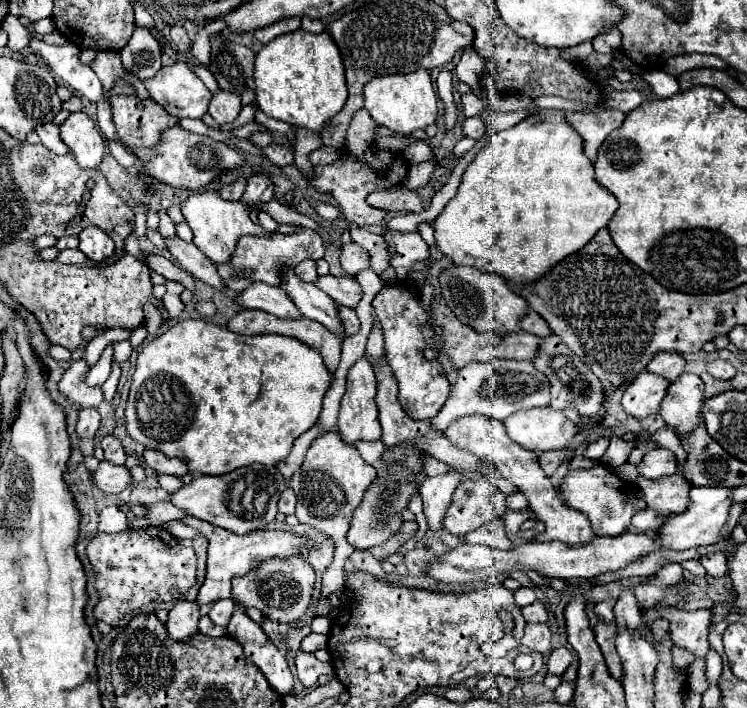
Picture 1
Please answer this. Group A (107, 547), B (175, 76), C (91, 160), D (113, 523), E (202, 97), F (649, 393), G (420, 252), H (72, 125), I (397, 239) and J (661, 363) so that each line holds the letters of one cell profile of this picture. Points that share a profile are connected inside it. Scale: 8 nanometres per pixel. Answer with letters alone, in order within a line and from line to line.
A
B E
C H
D
F
G I
J

